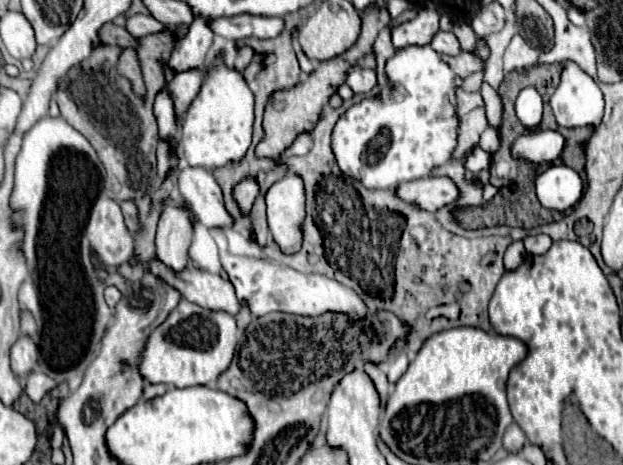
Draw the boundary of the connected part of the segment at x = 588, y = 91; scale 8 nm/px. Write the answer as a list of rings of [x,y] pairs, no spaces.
[[[571,60],[563,62],[561,82],[549,104],[557,122],[565,128],[601,122],[603,94],[595,80]]]

